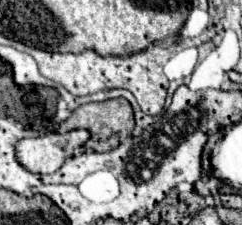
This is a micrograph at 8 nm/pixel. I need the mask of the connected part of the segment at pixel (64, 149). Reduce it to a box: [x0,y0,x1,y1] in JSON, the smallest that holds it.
[18,130,88,174]

